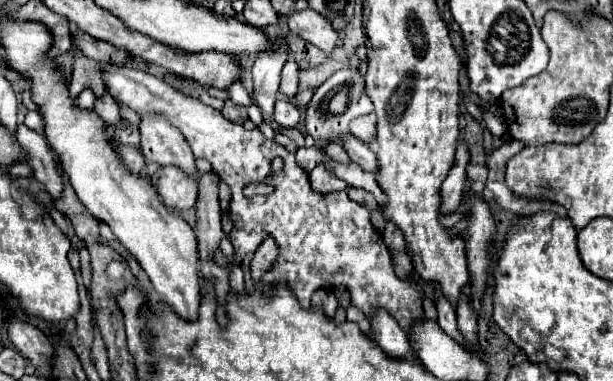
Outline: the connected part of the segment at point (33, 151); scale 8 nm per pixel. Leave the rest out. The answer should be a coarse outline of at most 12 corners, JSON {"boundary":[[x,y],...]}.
{"boundary":[[21,126],[17,138],[27,150],[33,176],[53,200],[63,194],[63,178],[45,136]]}

